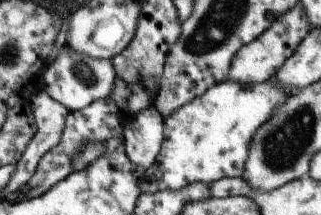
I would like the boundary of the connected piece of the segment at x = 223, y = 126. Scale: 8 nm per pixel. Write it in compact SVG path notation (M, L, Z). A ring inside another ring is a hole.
M225 79L208 87L201 95L184 103L163 119L161 149L158 151L155 163L149 166L151 177L147 181L139 179L140 190L142 192L176 190L193 182L210 184L224 177L241 178L253 134L270 118L275 108L283 105L289 95L291 93L288 93L285 86L267 80L261 83L244 84Z

